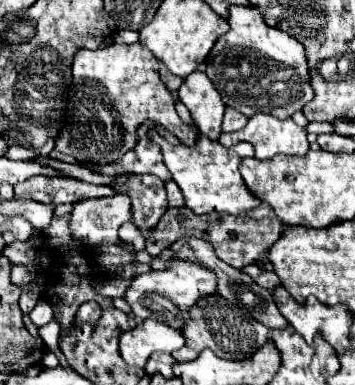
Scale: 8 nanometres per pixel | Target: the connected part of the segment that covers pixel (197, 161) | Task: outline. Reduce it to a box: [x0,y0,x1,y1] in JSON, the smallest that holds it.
[149,128,261,214]

